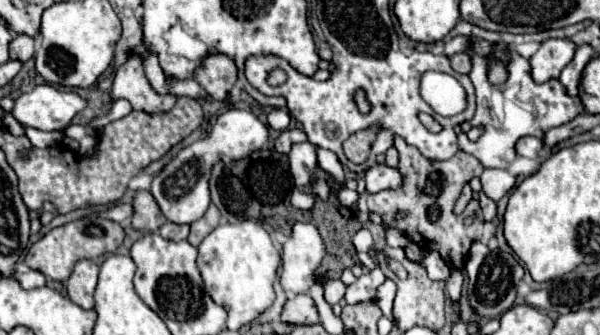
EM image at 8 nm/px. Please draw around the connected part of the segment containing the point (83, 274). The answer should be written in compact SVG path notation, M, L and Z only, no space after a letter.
M78 260L70 278L66 280L66 290L70 300L86 310L94 306L94 288L98 282L98 272L100 266L96 262Z

